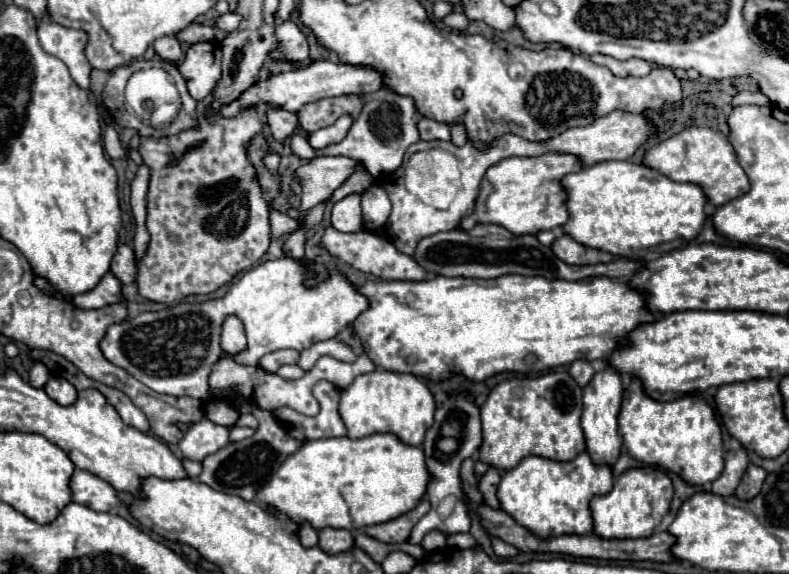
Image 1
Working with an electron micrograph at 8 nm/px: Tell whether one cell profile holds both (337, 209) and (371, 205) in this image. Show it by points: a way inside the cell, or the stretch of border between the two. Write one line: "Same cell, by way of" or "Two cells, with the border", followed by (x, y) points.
Two cells, with the border (362, 194), (362, 214), (364, 217), (364, 222), (366, 223), (366, 226), (370, 228), (370, 230), (380, 231)

